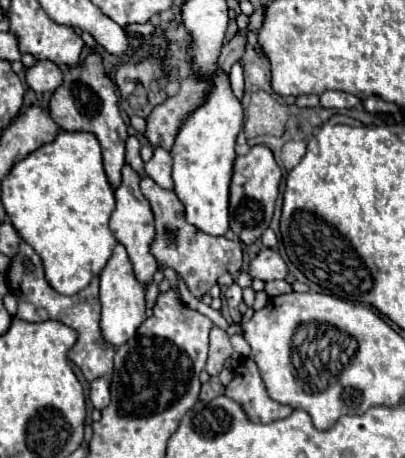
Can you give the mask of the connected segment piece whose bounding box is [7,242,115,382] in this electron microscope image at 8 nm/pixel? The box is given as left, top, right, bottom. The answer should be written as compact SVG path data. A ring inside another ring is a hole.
M21 242L21 250L17 254L17 258L11 262L9 270L7 270L7 280L9 280L9 290L11 294L17 298L19 302L19 310L15 314L15 318L25 320L25 322L45 322L45 320L57 320L69 328L73 328L77 332L77 342L71 346L71 350L67 352L69 360L79 366L79 370L83 372L83 376L87 378L87 382L93 382L97 378L109 376L113 372L113 354L115 348L109 346L103 336L101 336L101 328L99 328L99 316L101 316L101 304L99 304L99 278L93 278L89 282L89 286L85 290L81 290L75 296L63 296L59 292L55 292L49 282L45 280L43 274L43 266L39 256L33 252L33 248L25 242ZM23 260L31 260L33 264L33 272L25 272L23 268Z

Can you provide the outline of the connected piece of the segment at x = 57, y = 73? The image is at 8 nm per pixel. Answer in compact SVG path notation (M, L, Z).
M41 60L27 70L27 84L35 92L53 92L63 84L63 68L51 60Z

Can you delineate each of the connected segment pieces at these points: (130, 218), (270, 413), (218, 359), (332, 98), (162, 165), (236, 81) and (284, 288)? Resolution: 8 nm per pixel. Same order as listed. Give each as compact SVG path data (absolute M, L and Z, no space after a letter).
M125 164L125 168L123 168L123 182L121 182L121 186L115 192L117 208L115 208L113 216L111 216L109 228L111 228L113 236L115 236L115 240L125 246L125 250L129 254L129 260L133 264L133 270L135 270L137 280L143 286L149 286L151 280L153 280L153 274L157 272L157 262L155 262L153 254L149 252L151 242L153 242L153 236L155 236L155 228L153 228L153 212L151 212L151 206L145 200L145 196L141 194L139 182L141 182L141 178L137 176L137 172L129 164Z
M251 358L243 360L235 368L233 380L227 386L225 394L229 398L233 398L235 402L239 402L253 422L283 420L293 412L291 406L283 406L283 404L273 402L269 398L269 394L265 390L265 384L263 384L263 380L259 376L257 364Z
M215 326L209 334L209 358L207 358L205 370L211 376L217 376L223 370L223 364L231 356L231 352L233 352L233 348L231 348L227 332Z
M327 90L319 96L319 106L323 108L355 108L359 104L361 100L357 96L339 90Z
M155 148L153 158L145 164L145 172L149 178L153 178L161 188L173 190L173 178L171 178L171 154L165 148Z
M239 62L233 64L231 72L229 72L229 80L231 80L231 90L233 94L243 100L243 66Z
M275 280L266 283L264 290L269 298L273 298L274 296L281 296L281 294L289 294L291 286L285 280Z

